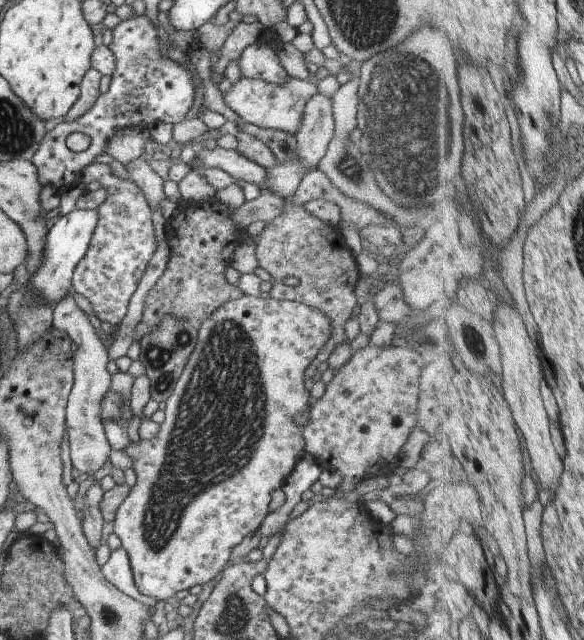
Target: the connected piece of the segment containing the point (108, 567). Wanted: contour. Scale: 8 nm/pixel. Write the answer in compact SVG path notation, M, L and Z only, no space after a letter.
M122 547L110 550L109 557L100 567L100 572L107 581L112 583L120 592L126 593L126 596L133 600L142 602L148 608L157 603L157 600L154 600L154 598L142 596L142 594L136 590L128 555Z

